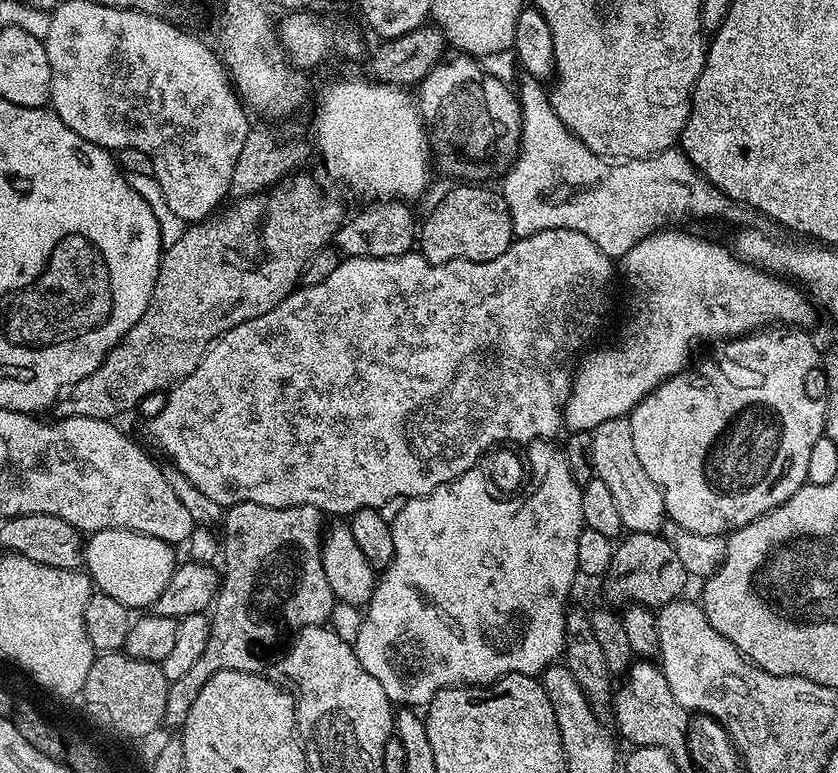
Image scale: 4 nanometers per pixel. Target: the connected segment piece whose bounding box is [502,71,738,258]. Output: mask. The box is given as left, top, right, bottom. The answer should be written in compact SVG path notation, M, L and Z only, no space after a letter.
M528 72L518 76L522 114L520 154L502 177L512 231L517 237L565 228L586 234L607 256L619 258L639 240L661 229L671 216L725 216L732 220L737 205L712 185L679 147L641 160L613 162L594 154L558 118L545 85Z

